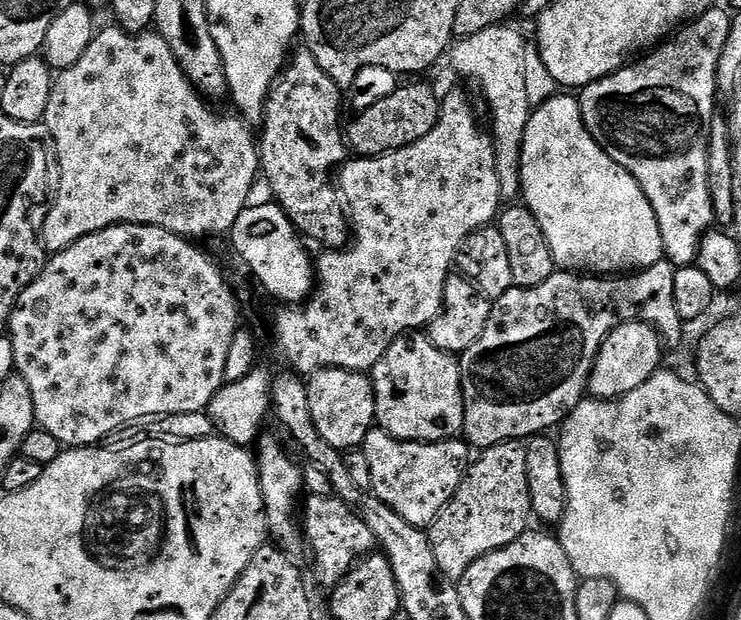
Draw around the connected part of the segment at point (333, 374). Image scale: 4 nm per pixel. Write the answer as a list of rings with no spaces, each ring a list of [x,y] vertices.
[[[322,368],[311,373],[307,381],[310,410],[314,414],[314,422],[326,442],[341,450],[359,449],[364,443],[366,434],[376,424],[376,391],[372,389],[372,381],[365,373],[351,372],[346,368]]]

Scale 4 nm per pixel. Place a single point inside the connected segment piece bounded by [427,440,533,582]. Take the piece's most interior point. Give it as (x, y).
(490, 509)

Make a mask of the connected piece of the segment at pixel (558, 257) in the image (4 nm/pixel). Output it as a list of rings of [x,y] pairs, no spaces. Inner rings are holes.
[[[572,94],[564,95],[568,96],[550,97],[529,118],[521,152],[523,203],[538,218],[552,257],[561,269],[575,270],[580,274],[636,274],[650,270],[665,259],[664,244],[636,244],[636,240],[662,240],[658,218],[636,179],[613,162],[605,154],[604,147],[588,133],[579,99]],[[632,224],[640,224],[640,236],[632,236]]]

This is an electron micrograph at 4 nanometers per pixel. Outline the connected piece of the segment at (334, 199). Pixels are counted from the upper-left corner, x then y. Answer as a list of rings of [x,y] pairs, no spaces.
[[[298,52],[272,85],[264,108],[264,136],[262,132],[258,140],[262,172],[265,177],[268,175],[268,184],[276,195],[275,203],[305,237],[344,242],[350,236],[350,216],[334,183],[334,173],[350,156],[342,124],[340,128],[342,88],[318,66],[311,52]]]

